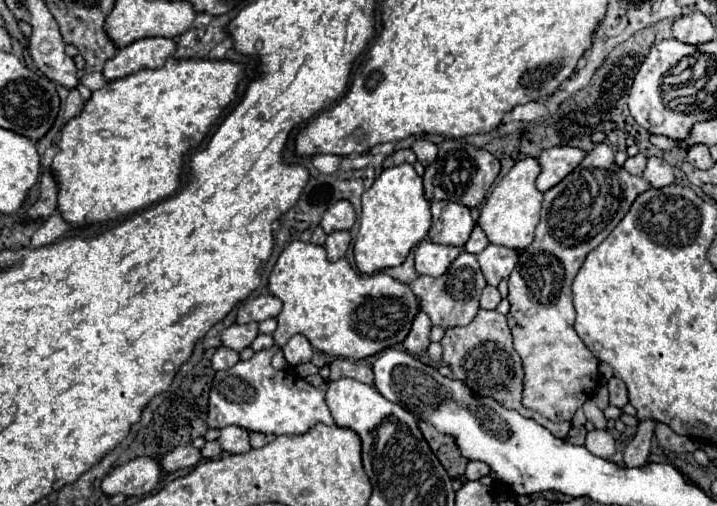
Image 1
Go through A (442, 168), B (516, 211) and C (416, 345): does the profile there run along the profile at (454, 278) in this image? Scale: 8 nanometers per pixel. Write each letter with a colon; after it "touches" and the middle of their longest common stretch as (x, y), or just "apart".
A: apart
B: apart
C: touches (427, 314)

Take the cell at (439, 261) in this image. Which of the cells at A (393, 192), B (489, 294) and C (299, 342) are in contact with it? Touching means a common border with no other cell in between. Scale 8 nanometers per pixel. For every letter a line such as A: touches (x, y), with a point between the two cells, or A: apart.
A: touches (418, 244)
B: apart
C: apart

